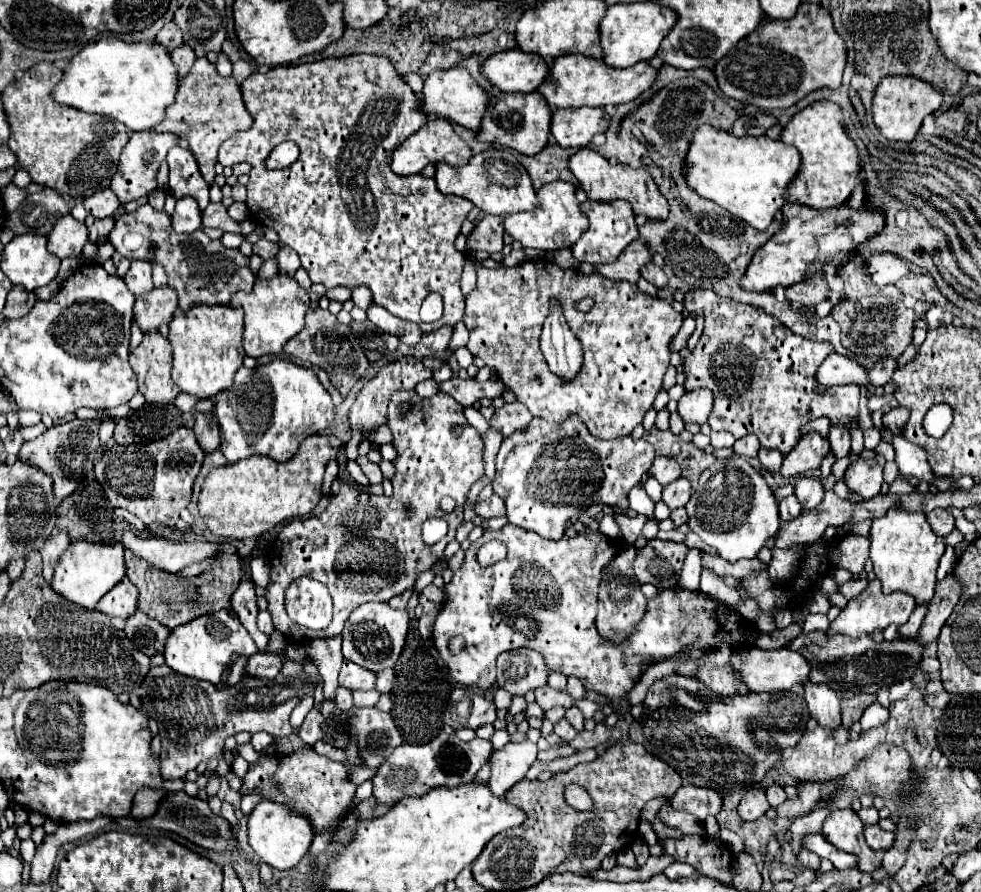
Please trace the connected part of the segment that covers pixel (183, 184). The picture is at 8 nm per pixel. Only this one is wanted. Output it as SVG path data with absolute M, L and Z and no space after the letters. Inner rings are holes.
M176 145L174 149L170 149L166 161L170 165L170 183L168 185L170 185L170 191L174 193L174 197L176 199L186 197L186 195L194 197L198 201L200 211L204 211L206 205L210 203L210 197L208 197L210 185L198 173L194 155L188 149Z

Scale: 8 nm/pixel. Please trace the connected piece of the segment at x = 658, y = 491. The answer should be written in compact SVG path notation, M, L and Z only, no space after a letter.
M650 477L650 479L646 481L644 489L646 489L646 493L650 495L650 499L652 499L654 503L658 503L658 501L660 501L660 497L662 497L662 485L660 485L654 477Z

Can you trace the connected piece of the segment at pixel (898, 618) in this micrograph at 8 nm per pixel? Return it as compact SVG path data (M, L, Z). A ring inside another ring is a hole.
M878 579L870 581L866 585L866 589L852 597L848 601L848 605L842 609L842 613L830 623L830 629L828 629L828 635L848 635L852 639L856 637L862 637L862 635L872 635L874 631L882 631L886 629L890 623L896 623L896 625L904 625L910 617L910 613L914 611L914 599L910 597L904 597L904 593L892 593L892 595L884 595L880 585L878 585Z

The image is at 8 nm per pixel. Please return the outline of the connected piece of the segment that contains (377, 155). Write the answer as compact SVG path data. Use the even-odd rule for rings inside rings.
M350 55L350 57L340 57L340 59L324 59L324 61L316 61L316 63L304 63L304 65L284 65L284 67L274 67L266 73L252 73L242 85L242 97L246 103L248 113L254 117L254 125L252 129L248 129L246 133L236 133L234 137L230 137L228 141L222 143L220 151L218 151L218 163L224 167L232 167L236 163L248 161L254 169L250 173L250 183L246 185L248 189L248 211L250 215L260 221L266 227L272 227L280 241L288 247L292 247L302 259L302 267L308 271L312 283L320 283L326 289L330 287L350 287L356 289L358 285L366 285L372 293L374 293L374 301L378 305L382 305L386 311L390 311L392 315L406 319L406 321L416 321L422 325L424 333L436 331L444 325L454 327L462 315L464 315L464 295L460 291L460 275L462 275L462 265L464 265L464 255L456 251L454 241L461 232L463 221L468 215L468 211L474 207L470 201L462 199L462 197L446 197L444 193L438 191L438 187L434 185L434 179L426 179L422 175L412 175L412 177L398 177L392 173L390 169L390 161L392 161L392 153L394 149L406 141L412 133L416 133L424 123L426 123L426 115L418 109L418 99L414 95L414 91L408 87L408 83L402 79L402 75L398 75L398 71L394 69L394 65L390 65L390 61L386 61L386 57L378 57L378 55ZM282 141L294 141L300 147L300 157L286 169L278 169L278 171L268 171L264 169L264 159L270 155L270 151L280 145ZM428 293L440 293L444 299L444 315L440 317L440 321L434 323L422 323L418 317L420 305L424 301L424 297Z

